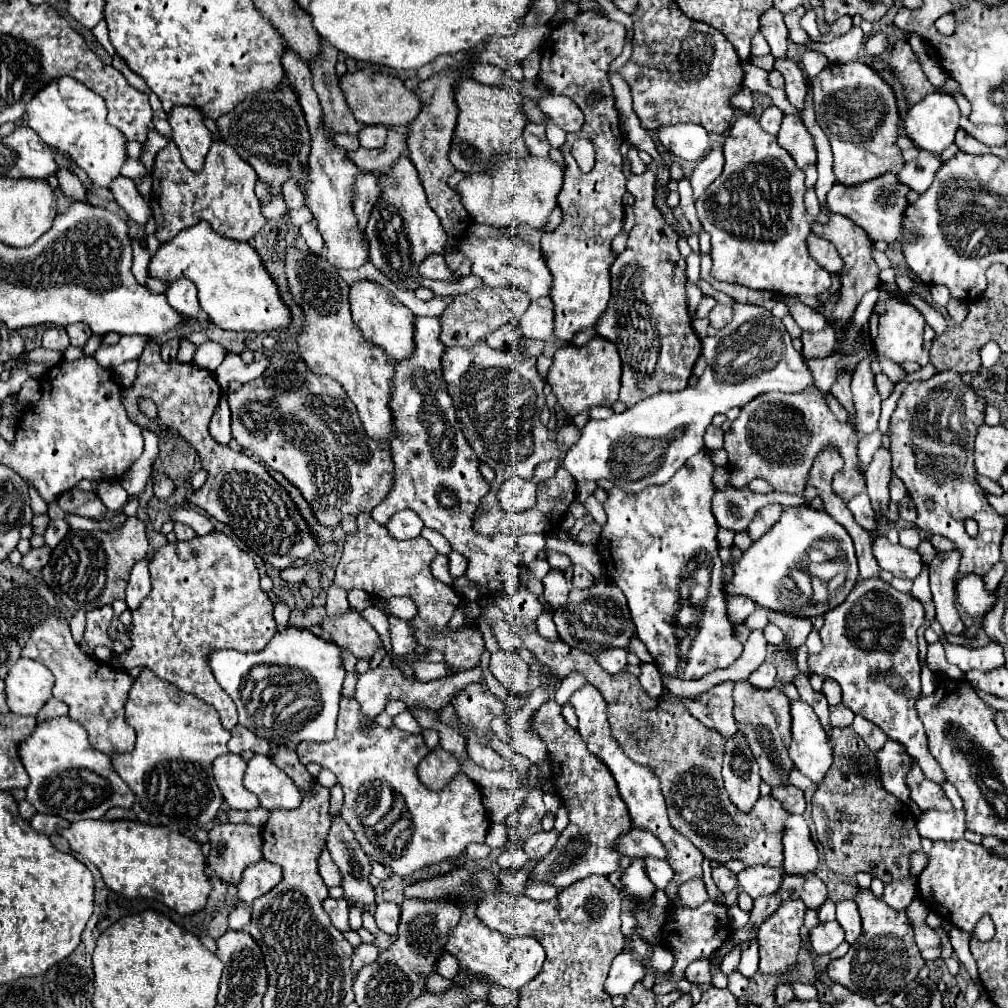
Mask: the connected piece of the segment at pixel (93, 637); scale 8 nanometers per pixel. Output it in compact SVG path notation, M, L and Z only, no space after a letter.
M102 607L96 611L86 613L86 631L84 631L84 641L94 649L96 645L108 645L108 627L113 618L112 607Z

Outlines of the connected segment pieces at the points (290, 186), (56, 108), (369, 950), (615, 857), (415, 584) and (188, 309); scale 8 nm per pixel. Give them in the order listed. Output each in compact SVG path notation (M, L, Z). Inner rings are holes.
M288 179L288 181L282 185L282 194L289 209L299 209L304 206L304 196L295 179Z
M60 77L46 85L26 107L28 125L40 135L46 145L56 147L58 151L68 151L72 159L82 167L98 187L108 187L126 163L126 145L128 139L106 121L104 99L86 85L72 77Z
M364 943L364 945L356 947L356 949L354 949L354 955L352 955L352 967L350 967L352 973L356 975L362 967L370 965L372 961L376 961L376 957L378 957L378 949L376 949L374 945Z
M554 699L544 703L534 713L532 727L548 747L548 753L552 757L554 789L570 809L568 827L560 833L560 839L554 845L552 853L548 853L548 857L544 857L544 861L532 869L532 879L564 889L594 873L608 875L620 871L620 857L624 855L616 849L616 845L624 833L632 831L634 825L628 817L628 809L622 797L618 795L612 773L608 773L608 767L598 757L588 753L578 731L564 721L560 705Z
M360 513L356 517L356 525L358 525L356 531L346 535L342 557L334 575L334 585L346 591L362 589L378 599L390 599L396 595L410 597L418 607L416 617L410 621L410 629L418 645L430 651L444 653L444 663L452 675L480 667L480 659L486 649L482 631L478 627L468 627L468 625L448 631L450 617L454 615L462 599L452 587L434 579L434 575L430 573L430 563L438 555L438 551L424 537L408 541L394 539L388 533L388 529L378 525L368 513Z
M176 279L166 291L168 303L182 315L186 317L196 317L200 313L200 303L198 303L198 293L192 281L188 279Z

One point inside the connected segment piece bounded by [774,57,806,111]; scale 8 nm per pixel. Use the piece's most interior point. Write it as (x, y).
(795, 79)

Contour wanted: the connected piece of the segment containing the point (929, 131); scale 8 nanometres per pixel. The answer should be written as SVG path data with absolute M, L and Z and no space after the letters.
M932 93L932 95L926 95L920 103L916 103L908 111L908 115L904 117L904 129L906 129L908 137L914 141L914 147L930 151L934 155L940 155L946 147L950 147L954 143L956 131L960 129L960 125L958 125L960 117L962 117L960 107L952 95Z

